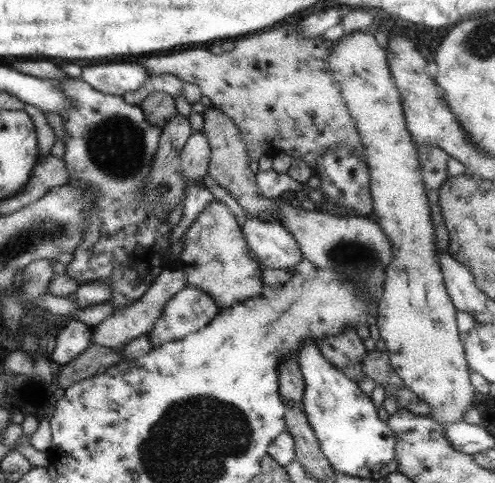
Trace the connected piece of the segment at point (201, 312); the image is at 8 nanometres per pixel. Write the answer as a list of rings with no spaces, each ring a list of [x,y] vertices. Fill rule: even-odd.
[[[187,286],[167,302],[161,317],[145,334],[151,338],[154,350],[199,331],[219,312],[219,306],[207,292]]]

